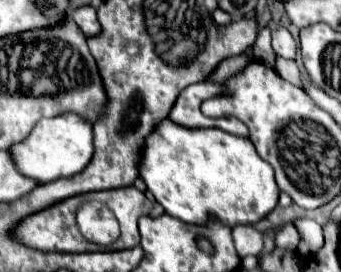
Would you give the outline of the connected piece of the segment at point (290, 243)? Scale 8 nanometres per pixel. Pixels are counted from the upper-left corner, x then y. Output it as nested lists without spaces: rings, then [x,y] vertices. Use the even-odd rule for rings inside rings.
[[[285,224],[275,234],[275,248],[279,248],[279,250],[293,252],[297,248],[297,244],[299,244],[299,234],[297,234],[297,230],[295,230],[293,224]]]

